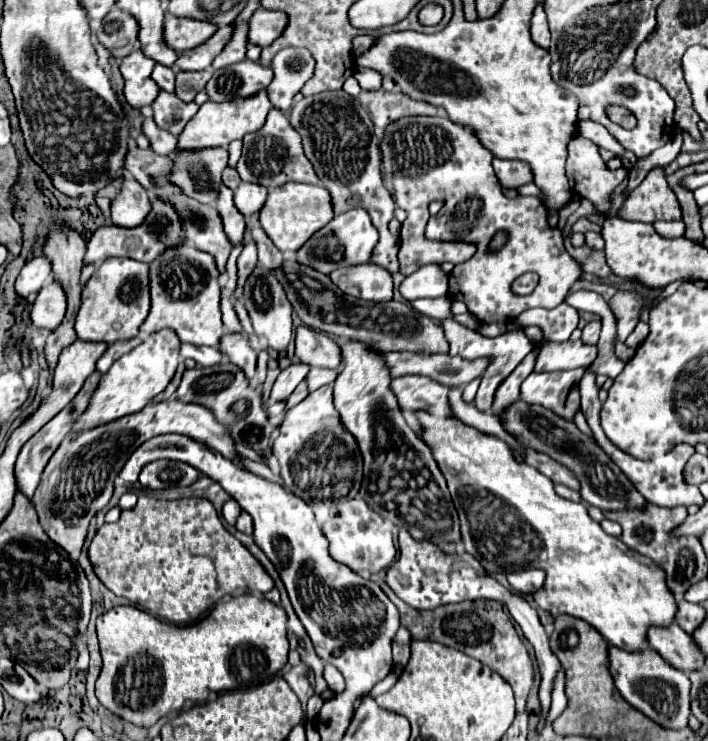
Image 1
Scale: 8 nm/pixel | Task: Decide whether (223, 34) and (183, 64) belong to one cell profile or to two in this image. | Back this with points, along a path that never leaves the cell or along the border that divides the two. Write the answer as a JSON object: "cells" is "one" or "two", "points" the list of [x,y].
{"cells":"one","points":[[205,55]]}

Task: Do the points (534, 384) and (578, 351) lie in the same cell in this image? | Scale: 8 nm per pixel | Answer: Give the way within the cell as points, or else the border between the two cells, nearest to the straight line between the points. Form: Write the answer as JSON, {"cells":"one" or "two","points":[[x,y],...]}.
{"cells":"two","points":[[533,371],[535,373],[546,373],[560,370],[573,370],[579,367],[584,367],[585,369]]}

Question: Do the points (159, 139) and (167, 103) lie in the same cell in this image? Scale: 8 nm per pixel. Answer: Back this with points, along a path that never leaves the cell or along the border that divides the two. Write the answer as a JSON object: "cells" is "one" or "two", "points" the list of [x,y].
{"cells":"two","points":[[152,116],[154,117],[155,123],[160,128],[168,130],[168,132],[171,132],[175,137],[177,137]]}

